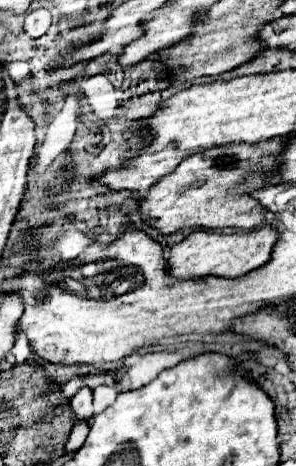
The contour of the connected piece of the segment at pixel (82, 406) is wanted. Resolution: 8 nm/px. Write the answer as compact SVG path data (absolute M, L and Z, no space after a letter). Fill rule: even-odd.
M80 388L74 398L70 400L72 412L74 412L74 420L88 420L92 416L92 390L90 388Z

